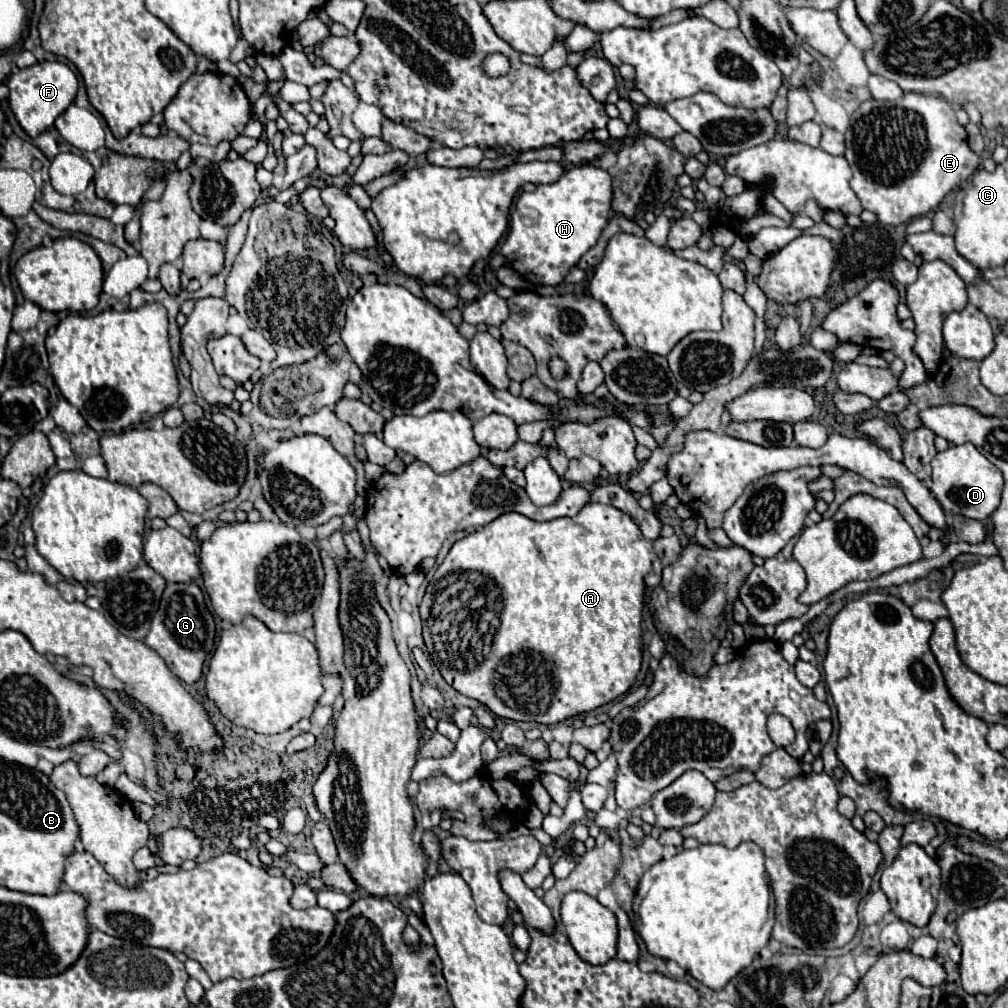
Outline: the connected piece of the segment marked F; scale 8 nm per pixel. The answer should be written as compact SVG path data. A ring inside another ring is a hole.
M42 61L32 67L18 69L8 77L6 85L10 89L8 101L16 115L16 121L30 137L38 137L42 131L52 127L56 117L74 103L74 97L78 91L76 75L68 65L60 61Z

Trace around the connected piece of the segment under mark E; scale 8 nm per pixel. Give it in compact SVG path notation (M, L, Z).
M904 93L904 97L896 101L868 99L860 103L850 117L844 157L852 167L850 187L862 207L876 213L884 225L900 225L930 213L956 185L966 181L980 167L980 155L968 147L966 129L956 121L954 107L944 97L924 93Z

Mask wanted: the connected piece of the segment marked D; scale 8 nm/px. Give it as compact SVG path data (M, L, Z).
M972 443L954 445L932 457L932 485L930 491L938 499L940 507L948 513L962 515L968 519L986 521L1000 505L1002 495L1002 473L992 465Z

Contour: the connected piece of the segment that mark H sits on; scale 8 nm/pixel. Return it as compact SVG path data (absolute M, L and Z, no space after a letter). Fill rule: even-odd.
M592 163L582 165L566 165L564 173L558 181L548 185L538 185L534 193L522 193L516 201L516 209L510 221L510 233L504 241L500 253L506 257L506 265L516 269L524 279L534 285L560 285L564 283L566 273L578 263L578 259L596 245L600 231L606 227L610 217L612 203L612 179L608 171L596 167Z

